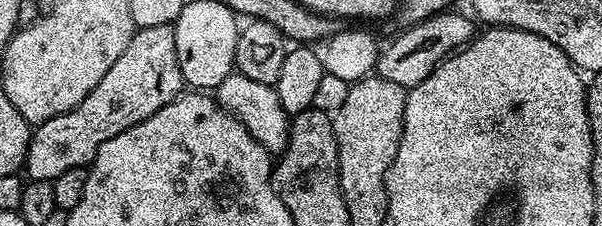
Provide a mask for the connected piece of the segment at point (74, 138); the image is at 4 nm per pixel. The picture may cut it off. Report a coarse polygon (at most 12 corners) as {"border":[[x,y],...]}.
{"border":[[172,25],[138,28],[95,91],[32,130],[53,181],[183,92]]}

